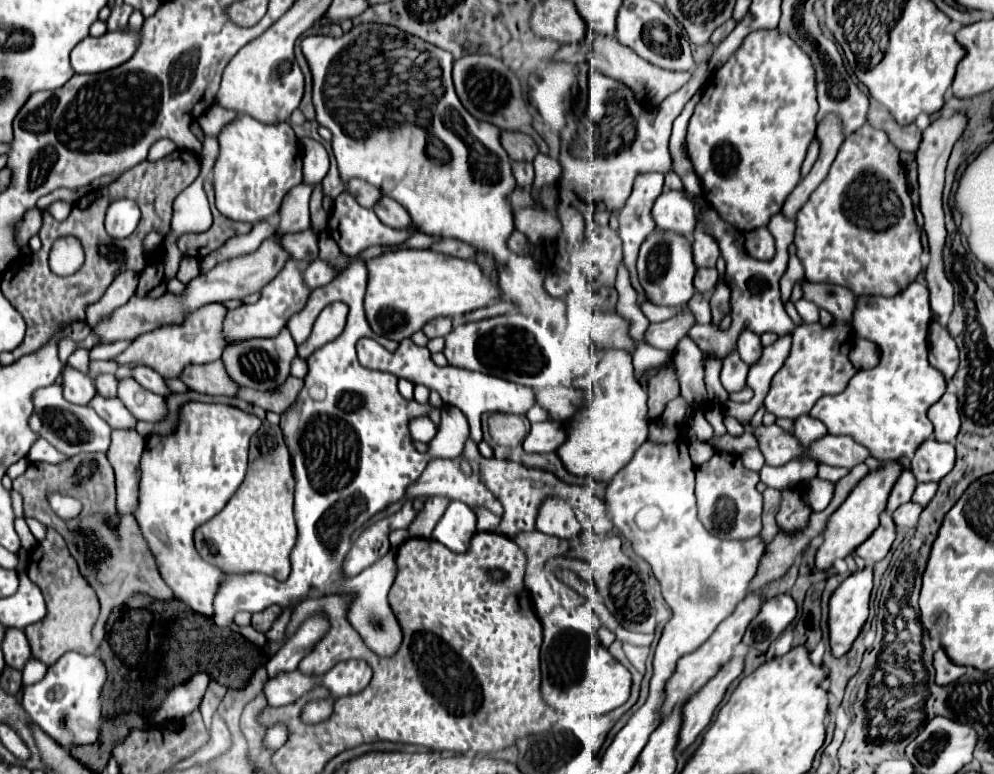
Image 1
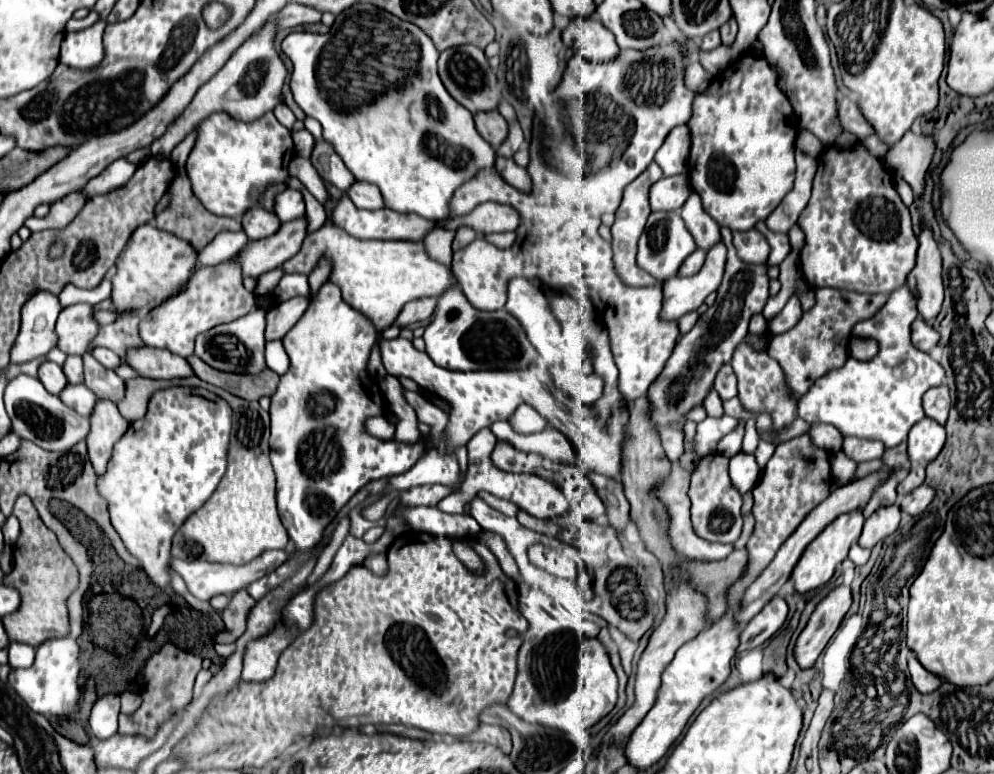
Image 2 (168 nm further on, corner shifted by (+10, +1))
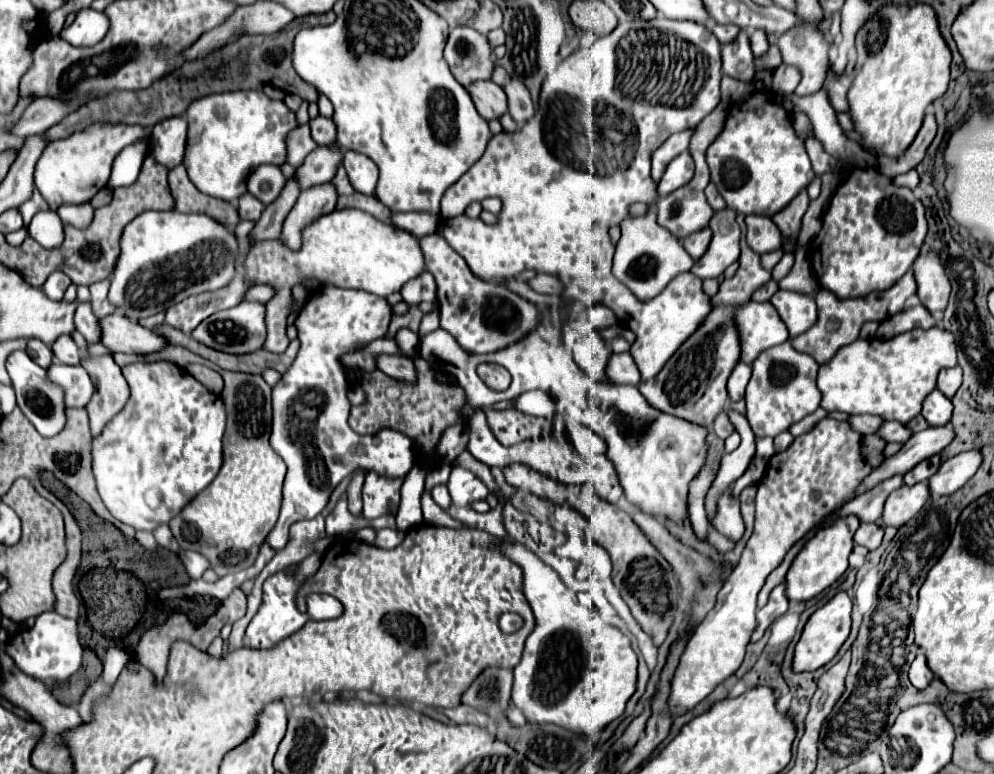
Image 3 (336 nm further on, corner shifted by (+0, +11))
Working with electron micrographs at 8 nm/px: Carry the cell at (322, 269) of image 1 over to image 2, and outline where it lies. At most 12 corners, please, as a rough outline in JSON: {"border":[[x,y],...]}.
{"border":[[283,275],[275,287],[279,301],[309,297],[307,275]]}

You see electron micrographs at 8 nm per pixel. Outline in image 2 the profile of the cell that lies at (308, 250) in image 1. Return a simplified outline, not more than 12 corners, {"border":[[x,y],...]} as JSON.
{"border":[[251,207],[241,225],[251,241],[273,235],[281,221],[263,207]]}

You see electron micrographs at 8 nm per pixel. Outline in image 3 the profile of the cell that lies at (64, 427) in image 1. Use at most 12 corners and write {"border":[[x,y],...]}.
{"border":[[23,351],[7,371],[17,405],[43,437],[67,423],[65,391]]}

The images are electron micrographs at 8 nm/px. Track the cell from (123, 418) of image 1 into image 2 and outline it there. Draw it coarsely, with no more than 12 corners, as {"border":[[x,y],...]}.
{"border":[[69,385],[59,397],[79,415],[91,415],[95,395],[85,385]]}

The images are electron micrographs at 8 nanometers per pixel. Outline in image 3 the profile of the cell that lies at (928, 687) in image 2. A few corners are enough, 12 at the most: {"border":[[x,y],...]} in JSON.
{"border":[[923,653],[911,663],[909,681],[917,689],[933,681]]}

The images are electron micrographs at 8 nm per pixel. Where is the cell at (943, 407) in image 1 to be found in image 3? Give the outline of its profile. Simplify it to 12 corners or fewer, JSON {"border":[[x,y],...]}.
{"border":[[943,369],[937,389],[953,399],[961,387],[961,369]]}

